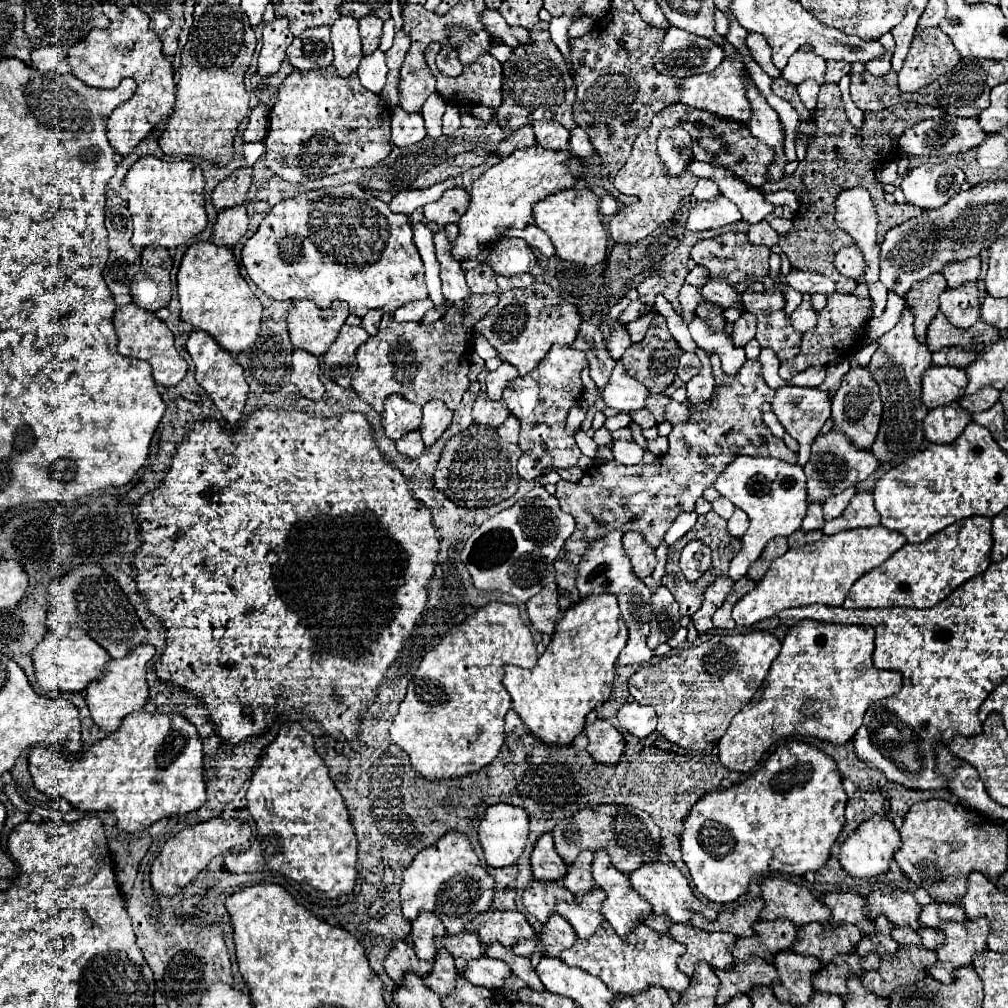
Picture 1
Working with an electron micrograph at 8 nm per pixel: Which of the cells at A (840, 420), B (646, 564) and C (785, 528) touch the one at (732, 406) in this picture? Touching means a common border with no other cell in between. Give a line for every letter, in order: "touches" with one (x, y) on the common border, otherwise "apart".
A: apart
B: touches (642, 536)
C: touches (753, 456)

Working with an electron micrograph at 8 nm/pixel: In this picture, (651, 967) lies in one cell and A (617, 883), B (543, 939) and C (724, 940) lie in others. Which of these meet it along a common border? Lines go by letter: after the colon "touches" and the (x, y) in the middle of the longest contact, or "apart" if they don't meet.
A: touches (616, 932)
B: touches (567, 947)
C: touches (680, 955)

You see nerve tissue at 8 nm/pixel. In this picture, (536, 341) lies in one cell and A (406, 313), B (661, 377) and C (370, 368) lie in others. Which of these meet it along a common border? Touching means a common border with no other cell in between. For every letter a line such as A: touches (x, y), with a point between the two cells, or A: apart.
A: apart
B: apart
C: touches (497, 302)

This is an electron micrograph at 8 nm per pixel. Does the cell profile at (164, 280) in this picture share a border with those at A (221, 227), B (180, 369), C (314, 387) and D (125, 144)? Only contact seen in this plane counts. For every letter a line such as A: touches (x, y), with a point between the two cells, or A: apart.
A: apart
B: touches (142, 308)
C: apart
D: apart

